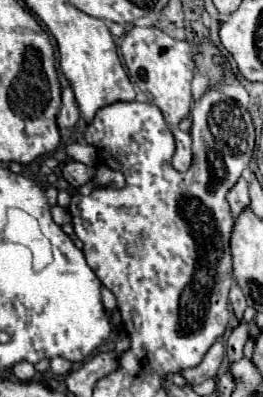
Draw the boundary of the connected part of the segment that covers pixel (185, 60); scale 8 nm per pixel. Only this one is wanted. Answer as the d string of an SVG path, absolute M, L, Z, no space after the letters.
M131 27L121 41L121 53L133 85L157 105L169 125L179 125L191 111L191 81L195 75L193 51L187 41L177 41L157 27Z

